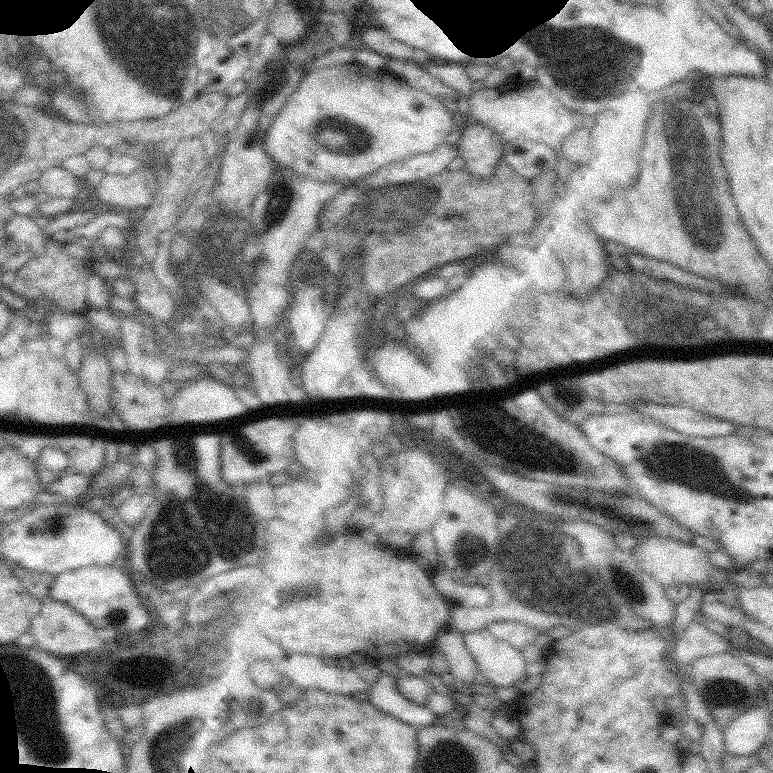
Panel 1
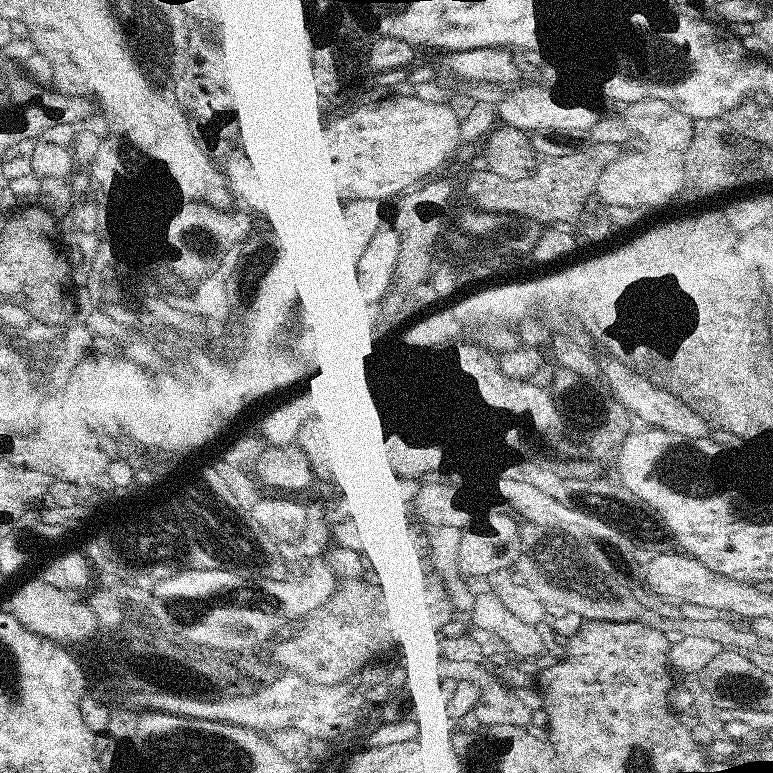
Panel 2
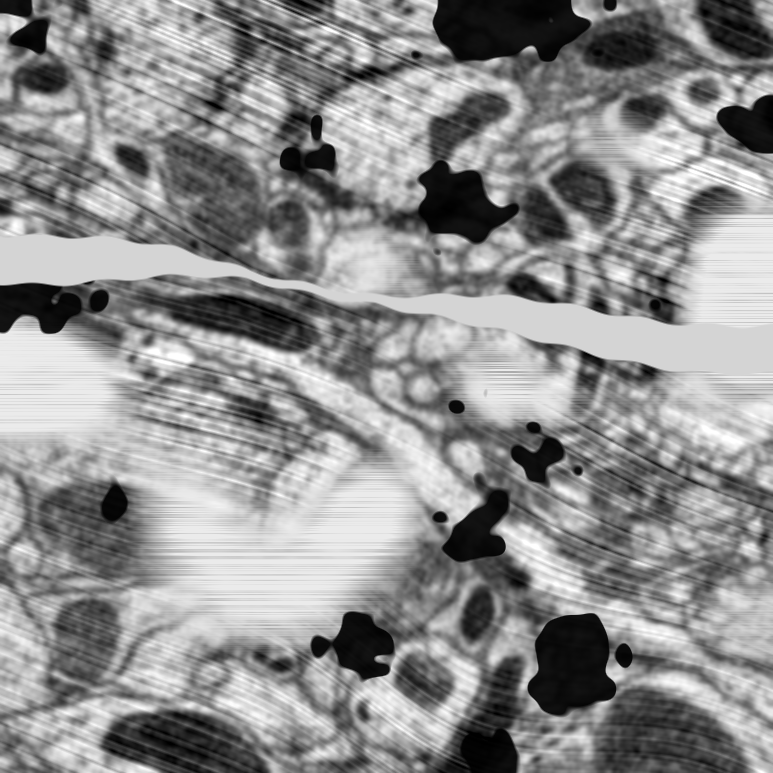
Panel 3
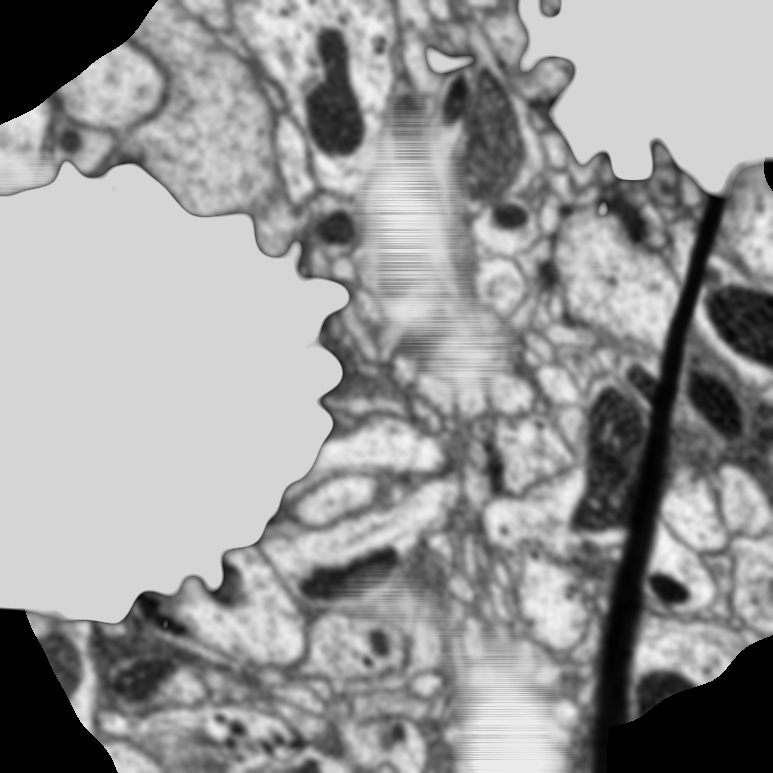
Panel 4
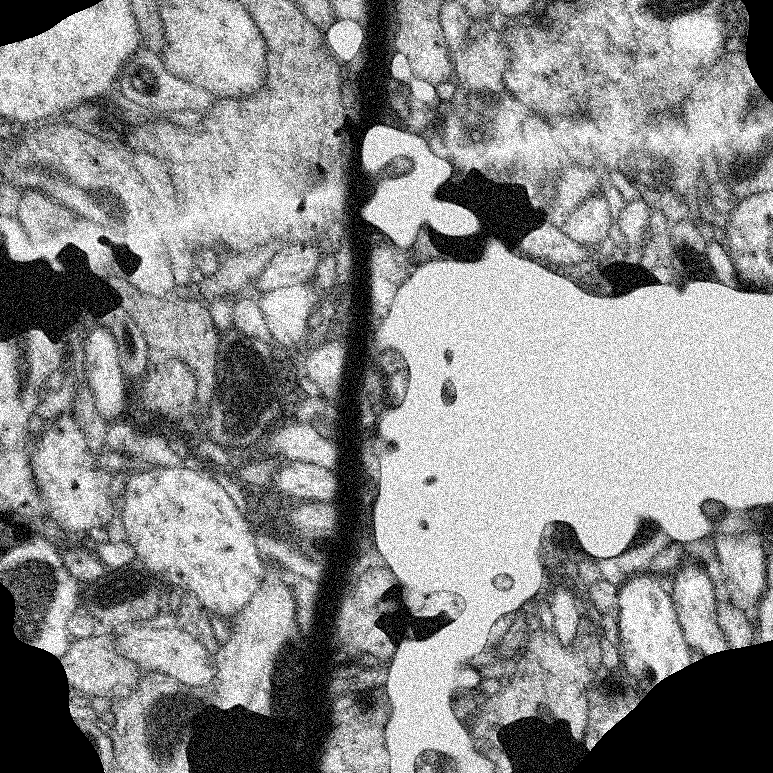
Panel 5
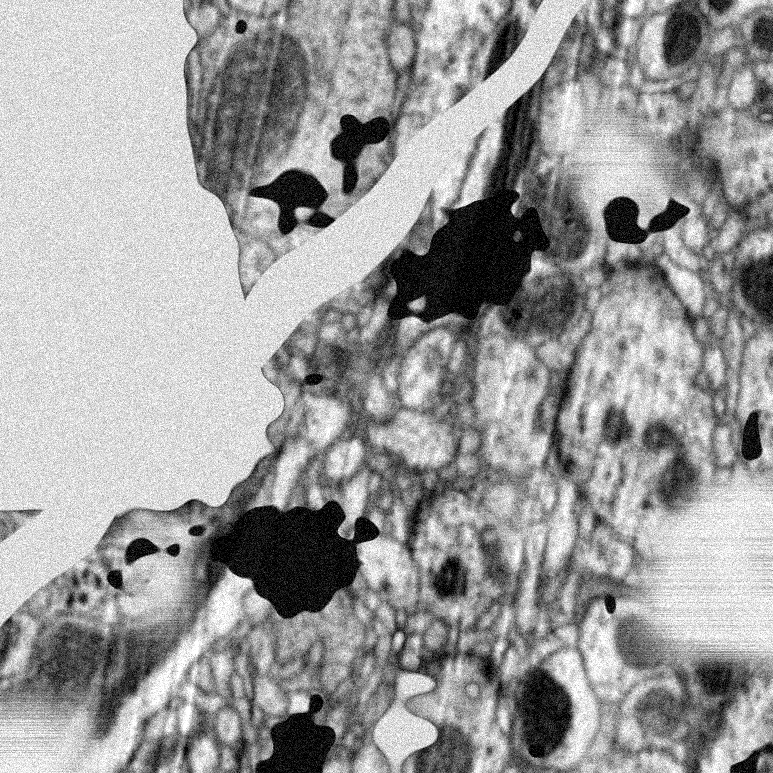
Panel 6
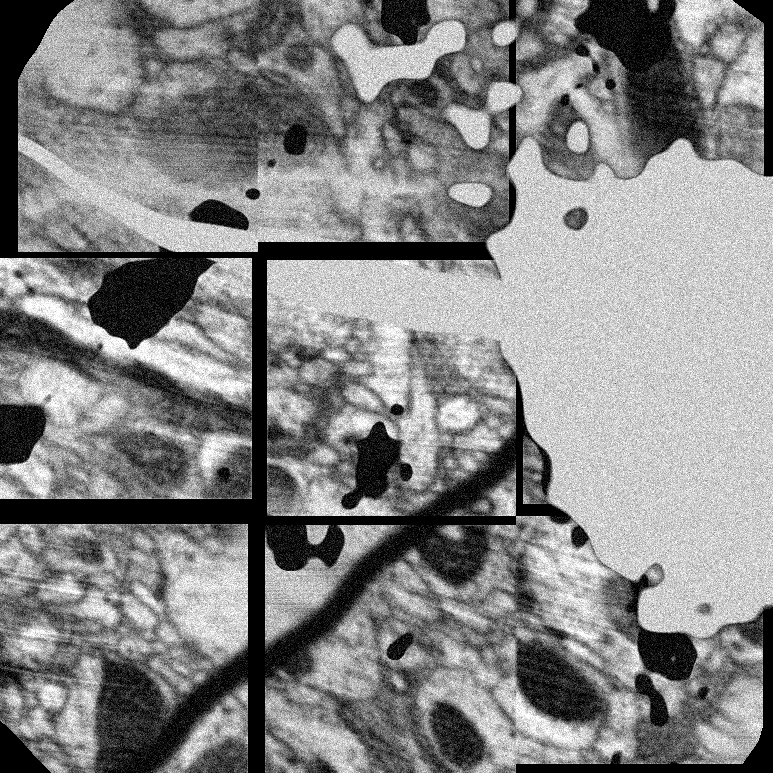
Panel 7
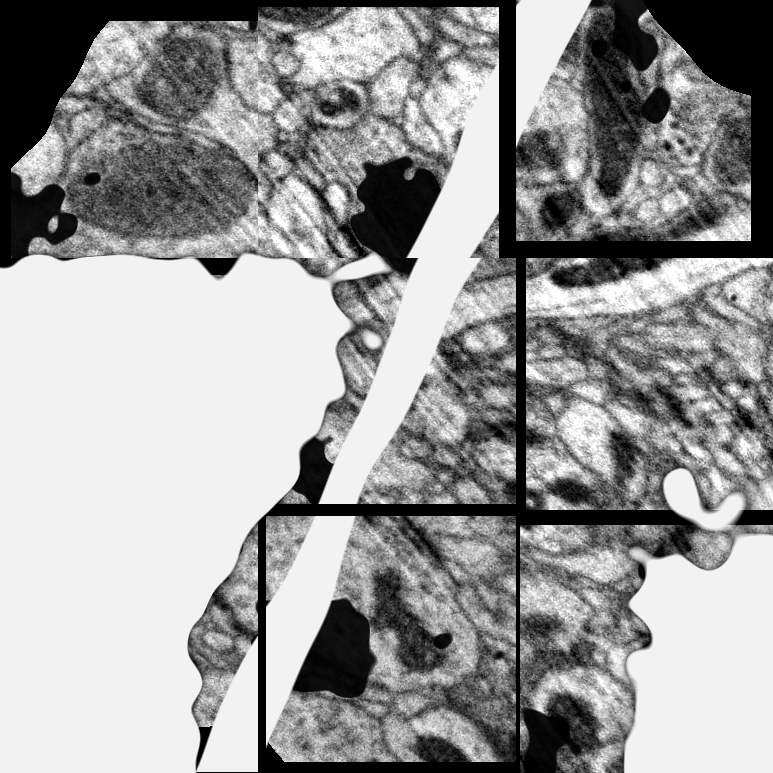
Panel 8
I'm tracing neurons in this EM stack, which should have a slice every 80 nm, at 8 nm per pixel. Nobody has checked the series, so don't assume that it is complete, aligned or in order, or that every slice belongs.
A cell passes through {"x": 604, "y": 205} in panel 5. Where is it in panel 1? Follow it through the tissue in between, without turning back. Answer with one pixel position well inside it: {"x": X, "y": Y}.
{"x": 497, "y": 660}

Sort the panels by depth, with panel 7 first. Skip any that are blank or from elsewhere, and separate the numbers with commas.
7, 6, 8, 3, 1, 4, 2, 5

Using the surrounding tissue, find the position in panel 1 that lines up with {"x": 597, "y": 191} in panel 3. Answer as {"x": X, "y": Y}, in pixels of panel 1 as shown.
{"x": 170, "y": 545}

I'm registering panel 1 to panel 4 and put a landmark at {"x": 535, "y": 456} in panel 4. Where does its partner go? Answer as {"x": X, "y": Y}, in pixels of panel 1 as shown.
{"x": 252, "y": 439}

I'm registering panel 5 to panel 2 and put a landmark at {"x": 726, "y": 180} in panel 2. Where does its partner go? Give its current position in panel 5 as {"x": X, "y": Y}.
{"x": 69, "y": 179}

